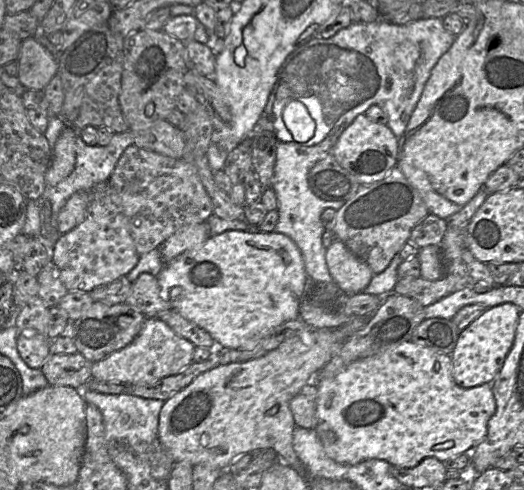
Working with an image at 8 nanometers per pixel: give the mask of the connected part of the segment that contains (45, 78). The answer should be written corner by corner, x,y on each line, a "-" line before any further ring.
33,37
21,41
17,62
17,77
26,90
44,91
58,72
58,58

